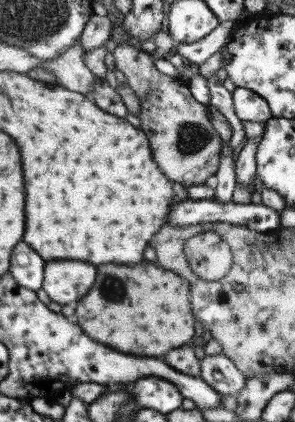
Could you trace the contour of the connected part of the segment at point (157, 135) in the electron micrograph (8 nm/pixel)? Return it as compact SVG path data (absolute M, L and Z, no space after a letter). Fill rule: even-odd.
M118 46L113 50L115 66L128 80L128 85L134 90L140 101L139 118L141 130L148 136L152 157L166 177L174 183L181 183L185 188L202 185L210 175L214 175L219 168L222 141L216 128L209 118L208 107L194 99L188 85L177 78L164 75L158 71L153 54L136 47Z

